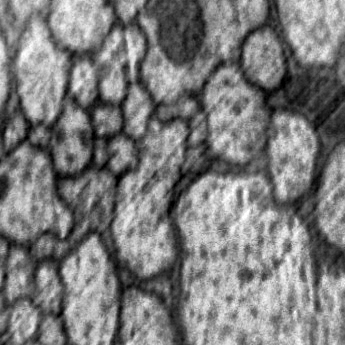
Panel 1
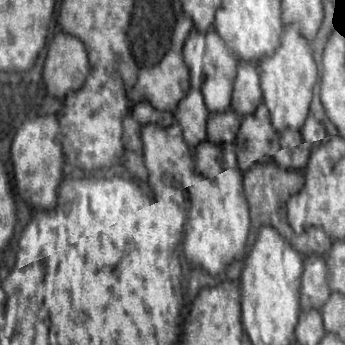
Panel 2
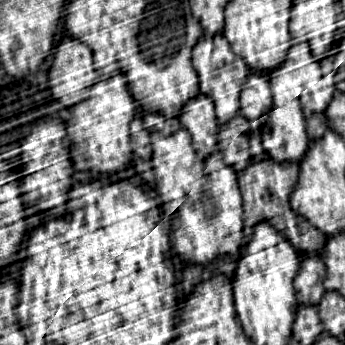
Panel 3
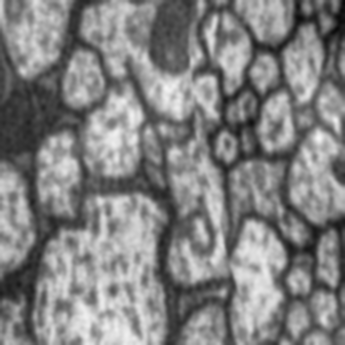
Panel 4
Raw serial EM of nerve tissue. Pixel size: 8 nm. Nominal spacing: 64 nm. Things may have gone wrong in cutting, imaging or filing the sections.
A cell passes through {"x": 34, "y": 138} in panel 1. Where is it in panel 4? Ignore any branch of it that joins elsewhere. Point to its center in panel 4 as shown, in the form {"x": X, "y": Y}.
{"x": 306, "y": 120}

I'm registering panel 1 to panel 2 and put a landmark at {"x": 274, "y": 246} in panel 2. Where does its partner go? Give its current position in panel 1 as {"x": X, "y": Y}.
{"x": 86, "y": 252}

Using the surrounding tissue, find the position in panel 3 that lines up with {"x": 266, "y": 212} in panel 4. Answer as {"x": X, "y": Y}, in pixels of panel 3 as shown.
{"x": 277, "y": 218}

